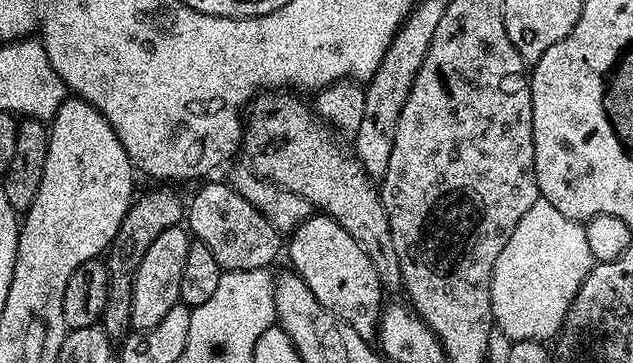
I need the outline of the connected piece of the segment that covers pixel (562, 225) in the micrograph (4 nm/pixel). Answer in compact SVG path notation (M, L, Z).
M538 197L537 202L531 204L527 212L523 212L519 224L515 224L515 232L511 232L511 240L507 240L503 252L499 252L499 260L495 260L495 272L491 280L494 327L501 330L513 343L519 340L548 343L549 338L556 339L562 333L565 317L583 280L587 280L594 265L584 225L563 216L559 208L554 208L547 199Z

